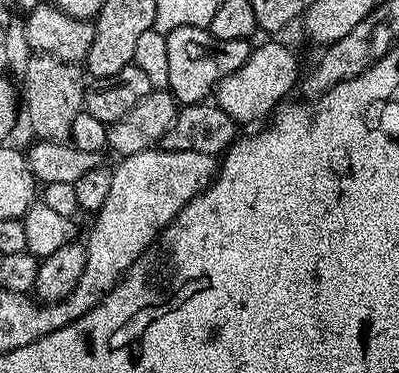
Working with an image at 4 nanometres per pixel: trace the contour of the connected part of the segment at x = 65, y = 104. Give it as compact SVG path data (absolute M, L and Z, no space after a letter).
M47 53L31 56L28 69L20 79L20 101L24 106L24 117L26 115L27 119L30 120L30 129L35 133L33 136L39 141L69 142L72 123L75 121L76 115L84 112L82 104L87 88L87 78L77 64L61 61Z

